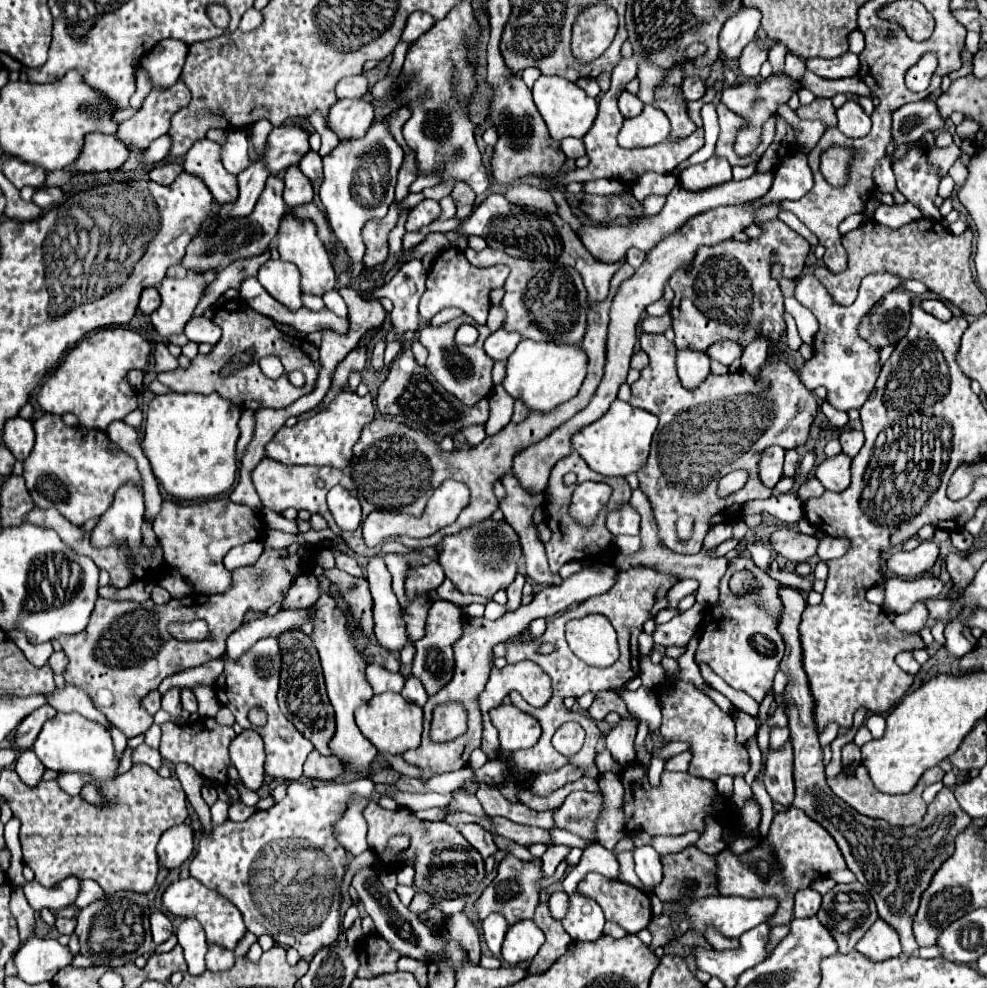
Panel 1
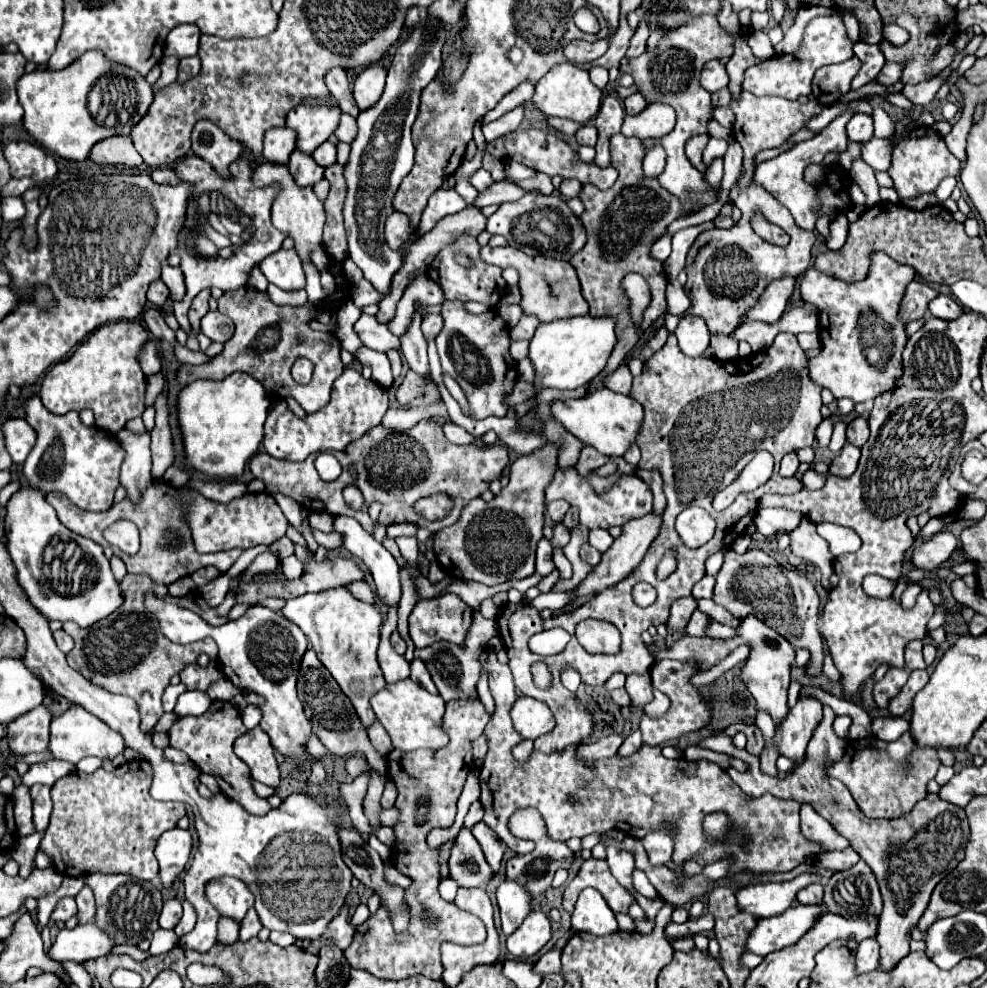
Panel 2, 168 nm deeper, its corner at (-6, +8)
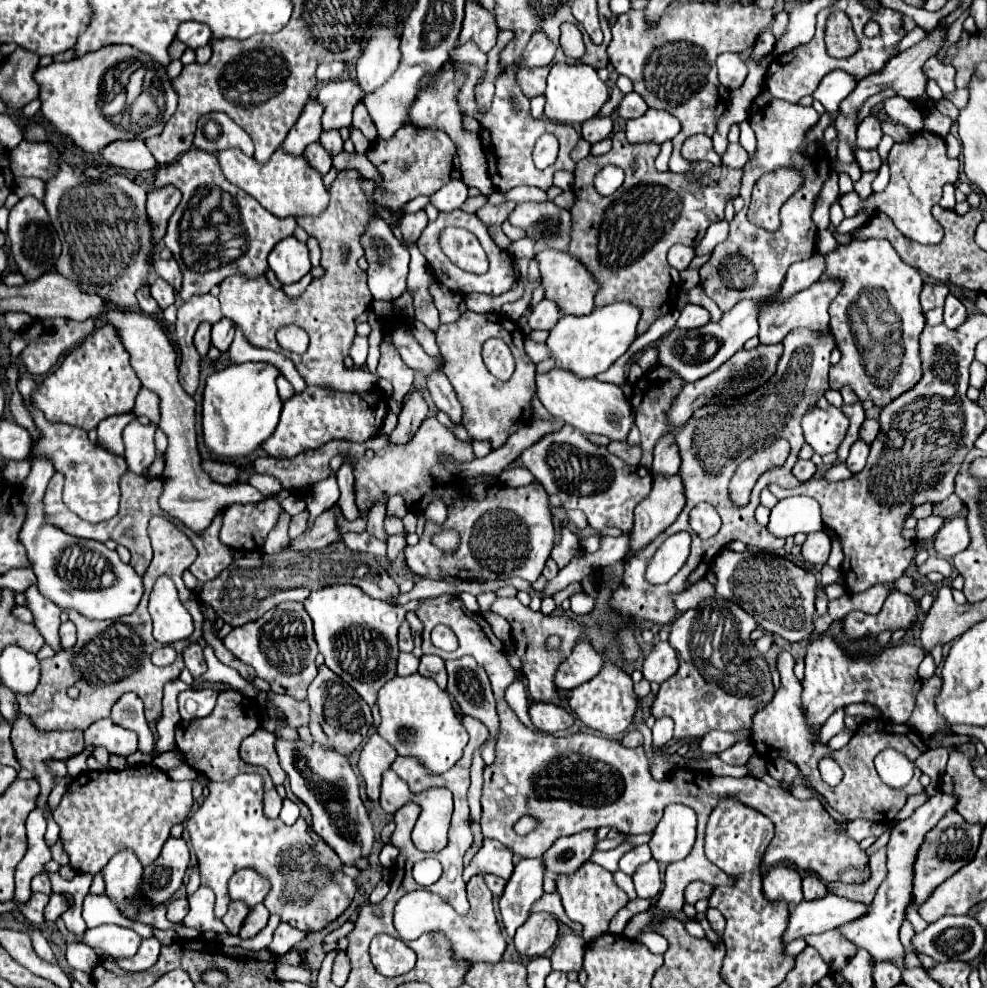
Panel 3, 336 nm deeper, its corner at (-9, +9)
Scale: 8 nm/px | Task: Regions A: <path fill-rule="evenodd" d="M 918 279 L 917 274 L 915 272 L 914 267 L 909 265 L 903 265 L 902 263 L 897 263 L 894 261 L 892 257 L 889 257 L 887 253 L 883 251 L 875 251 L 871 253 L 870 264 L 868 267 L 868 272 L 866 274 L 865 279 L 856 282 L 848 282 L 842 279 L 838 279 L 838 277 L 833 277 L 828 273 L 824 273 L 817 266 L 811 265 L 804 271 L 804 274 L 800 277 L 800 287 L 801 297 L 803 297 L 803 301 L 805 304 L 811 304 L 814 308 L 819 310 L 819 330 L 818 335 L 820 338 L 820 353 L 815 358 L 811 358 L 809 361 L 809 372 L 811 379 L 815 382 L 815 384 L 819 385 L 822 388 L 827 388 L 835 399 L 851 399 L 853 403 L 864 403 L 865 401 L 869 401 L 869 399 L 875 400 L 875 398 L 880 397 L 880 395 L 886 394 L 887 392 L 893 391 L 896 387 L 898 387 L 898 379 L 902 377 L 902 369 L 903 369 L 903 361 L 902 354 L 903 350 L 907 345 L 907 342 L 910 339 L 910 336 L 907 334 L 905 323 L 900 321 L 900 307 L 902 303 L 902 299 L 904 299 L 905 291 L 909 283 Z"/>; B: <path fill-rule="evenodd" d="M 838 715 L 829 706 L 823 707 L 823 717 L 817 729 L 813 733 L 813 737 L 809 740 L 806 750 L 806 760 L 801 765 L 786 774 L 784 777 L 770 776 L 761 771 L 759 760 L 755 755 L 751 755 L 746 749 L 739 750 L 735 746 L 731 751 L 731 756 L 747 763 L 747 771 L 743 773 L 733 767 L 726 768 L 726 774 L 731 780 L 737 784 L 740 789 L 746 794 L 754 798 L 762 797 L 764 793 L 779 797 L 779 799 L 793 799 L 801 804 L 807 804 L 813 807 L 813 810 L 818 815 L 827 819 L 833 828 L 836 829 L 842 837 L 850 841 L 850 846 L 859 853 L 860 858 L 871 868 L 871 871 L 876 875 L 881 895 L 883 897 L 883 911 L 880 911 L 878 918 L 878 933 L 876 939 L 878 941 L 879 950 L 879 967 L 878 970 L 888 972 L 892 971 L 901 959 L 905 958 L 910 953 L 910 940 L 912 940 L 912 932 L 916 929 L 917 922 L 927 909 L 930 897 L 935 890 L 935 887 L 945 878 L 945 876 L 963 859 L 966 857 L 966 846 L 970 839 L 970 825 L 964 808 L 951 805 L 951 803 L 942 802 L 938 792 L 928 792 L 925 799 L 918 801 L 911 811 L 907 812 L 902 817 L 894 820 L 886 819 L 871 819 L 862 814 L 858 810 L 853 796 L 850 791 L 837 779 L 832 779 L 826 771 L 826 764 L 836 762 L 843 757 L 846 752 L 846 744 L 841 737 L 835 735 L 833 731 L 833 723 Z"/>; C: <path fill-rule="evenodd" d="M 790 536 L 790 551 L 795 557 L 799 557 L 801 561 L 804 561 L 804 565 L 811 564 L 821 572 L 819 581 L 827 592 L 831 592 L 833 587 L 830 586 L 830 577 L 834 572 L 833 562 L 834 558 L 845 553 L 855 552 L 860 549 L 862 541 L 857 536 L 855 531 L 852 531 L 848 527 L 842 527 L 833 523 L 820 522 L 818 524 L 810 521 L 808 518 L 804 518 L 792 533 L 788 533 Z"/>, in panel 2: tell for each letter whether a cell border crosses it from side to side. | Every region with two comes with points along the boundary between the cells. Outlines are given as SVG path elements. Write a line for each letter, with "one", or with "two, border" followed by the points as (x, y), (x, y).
A: one
B: one
C: two, border (816, 524), (815, 529), (826, 541), (830, 553), (834, 557)

